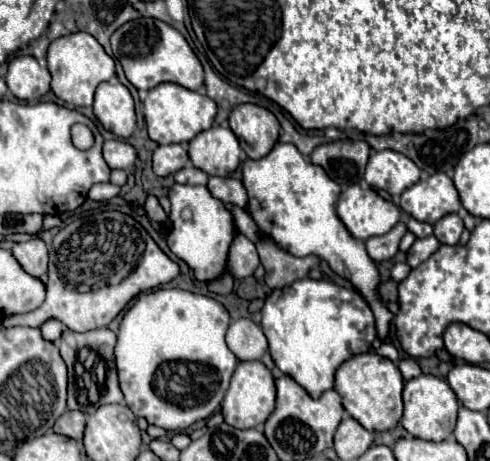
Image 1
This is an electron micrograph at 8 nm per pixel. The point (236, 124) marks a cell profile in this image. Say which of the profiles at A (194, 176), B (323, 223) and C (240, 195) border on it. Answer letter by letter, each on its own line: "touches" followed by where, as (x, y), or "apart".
A: apart
B: touches (264, 156)
C: apart

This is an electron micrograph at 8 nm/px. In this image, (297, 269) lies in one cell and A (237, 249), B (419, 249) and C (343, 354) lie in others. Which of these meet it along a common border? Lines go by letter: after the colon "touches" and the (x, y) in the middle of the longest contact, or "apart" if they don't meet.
A: touches (257, 253)
B: apart
C: touches (290, 284)

